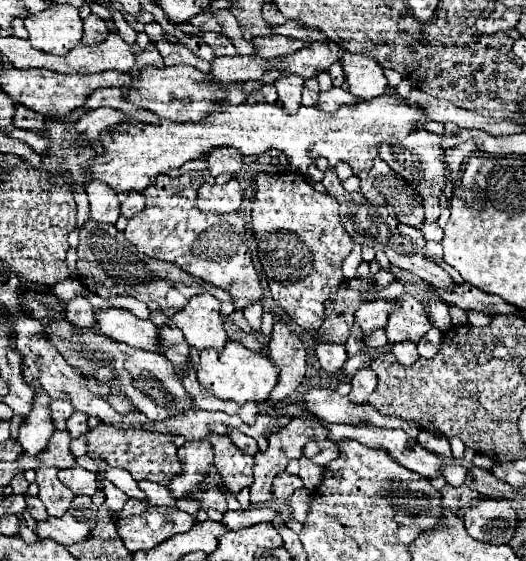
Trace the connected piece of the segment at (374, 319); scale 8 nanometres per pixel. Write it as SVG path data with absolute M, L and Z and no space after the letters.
M372 301L372 303L362 303L358 311L354 313L356 325L362 329L362 337L370 335L374 329L380 329L386 325L386 313L394 309L392 301Z

